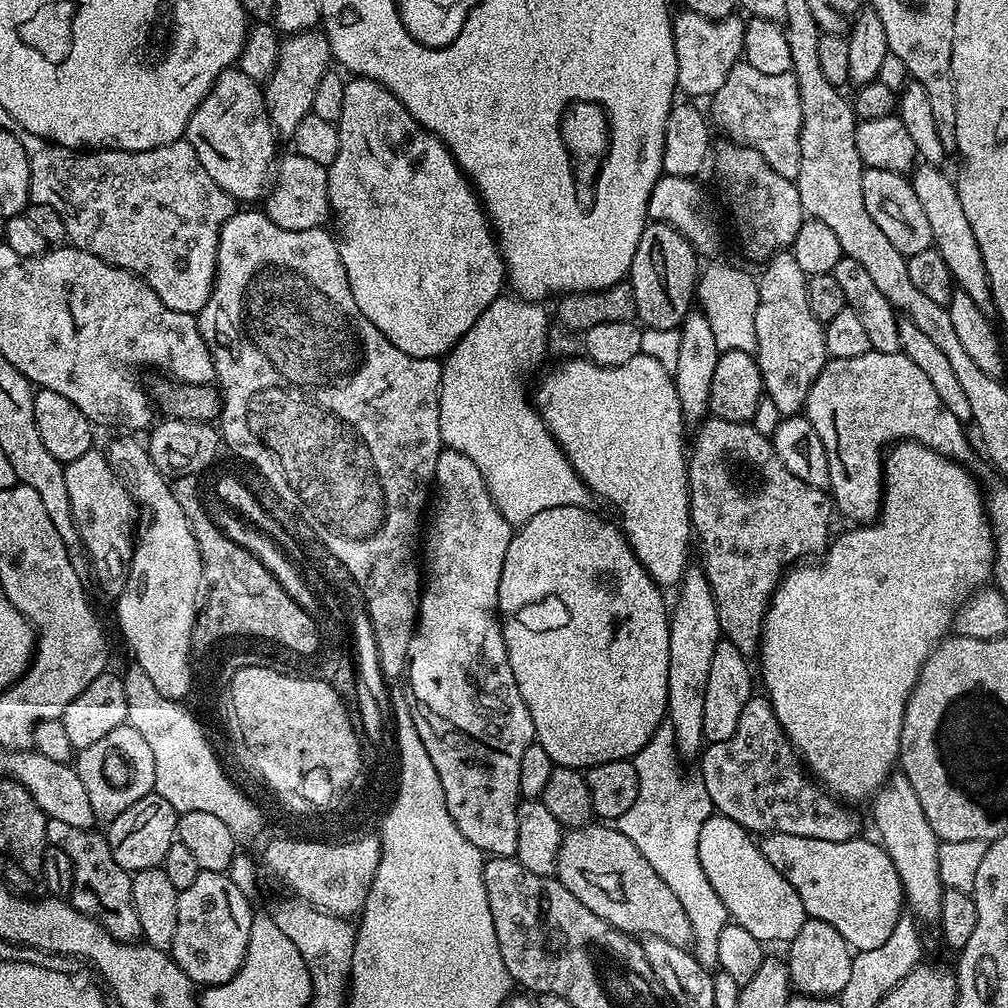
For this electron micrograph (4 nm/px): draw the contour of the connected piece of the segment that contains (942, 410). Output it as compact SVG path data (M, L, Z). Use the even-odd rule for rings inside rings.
M870 351L858 354L858 358L829 359L810 390L806 415L810 426L818 430L822 446L826 446L826 462L830 466L828 488L835 511L852 520L848 522L855 522L860 526L879 517L884 479L882 453L889 446L914 440L949 460L967 461L968 436L964 433L965 425L958 418L954 418L954 414L946 410L946 406L942 406L942 398L938 398L930 378L926 378L926 374L922 374L920 367L914 366L914 362L910 362L910 358L903 351L894 354Z

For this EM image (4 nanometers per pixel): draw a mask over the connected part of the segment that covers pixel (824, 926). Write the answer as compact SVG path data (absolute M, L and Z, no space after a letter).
M808 918L802 930L799 930L797 936L787 945L786 950L788 979L797 993L836 998L849 981L853 949L849 948L842 934L838 934L838 930L834 930L834 926L826 922Z

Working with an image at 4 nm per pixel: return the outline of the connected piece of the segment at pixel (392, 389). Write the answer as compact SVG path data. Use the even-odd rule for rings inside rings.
M238 210L230 219L222 226L220 231L220 241L218 242L218 254L216 255L216 283L212 286L212 293L206 302L206 306L198 313L198 323L200 333L206 342L206 346L210 350L212 360L214 361L214 370L216 371L215 383L218 385L219 391L222 393L220 402L220 414L218 417L218 431L222 437L223 443L228 444L228 448L236 456L241 456L247 463L246 465L257 468L270 479L272 472L276 472L274 476L304 476L306 482L310 482L310 486L304 486L308 490L322 490L326 480L332 480L332 502L336 502L336 524L342 528L350 528L350 530L336 530L336 544L331 544L327 551L332 556L340 559L339 567L343 571L353 575L355 582L362 590L365 602L372 608L368 611L369 622L373 628L373 642L377 646L378 662L380 663L381 673L388 682L396 682L396 680L405 675L408 671L408 651L410 650L410 642L412 637L416 635L416 617L420 614L420 593L422 591L422 568L418 563L418 537L422 532L422 520L420 524L420 511L427 509L430 504L430 493L434 488L436 479L436 467L438 466L438 458L442 451L442 441L440 438L440 373L442 364L439 359L433 358L414 358L410 354L406 354L402 350L398 350L398 346L394 346L394 342L390 342L386 338L386 334L382 334L382 330L378 330L378 326L374 326L374 322L370 322L370 318L366 318L366 314L362 314L362 310L358 310L358 302L354 302L354 298L350 294L350 282L346 278L346 270L340 261L340 246L336 243L336 237L331 231L325 230L323 227L311 228L310 230L286 230L282 226L278 226L263 211L260 212L244 212Z

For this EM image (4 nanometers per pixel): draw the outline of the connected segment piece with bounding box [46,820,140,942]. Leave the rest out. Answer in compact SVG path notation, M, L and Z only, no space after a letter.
M49 820L46 826L46 838L48 839L49 845L58 850L62 850L62 854L66 854L66 858L70 858L72 863L72 891L70 893L70 903L77 908L82 914L86 914L92 920L96 920L104 927L105 930L116 940L122 940L125 942L132 942L140 936L140 927L138 926L138 914L134 910L132 905L132 877L128 871L122 866L118 866L118 862L114 862L114 854L110 854L110 846L108 845L107 835L101 834L100 836L96 833L96 830L92 828L79 828L78 826L69 826L66 822L58 822L57 820Z

